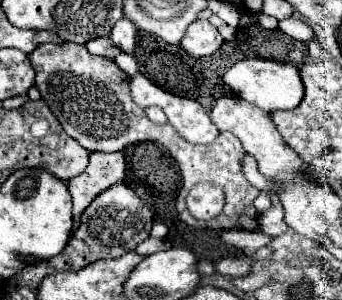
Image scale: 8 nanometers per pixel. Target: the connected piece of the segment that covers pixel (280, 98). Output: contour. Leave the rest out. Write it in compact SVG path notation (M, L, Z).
M243 59L243 61L237 61L223 75L223 79L235 91L237 97L261 107L267 113L273 113L279 109L295 109L303 99L303 81L299 75L299 67L293 67L291 63L279 63L279 61L267 61L267 59Z

